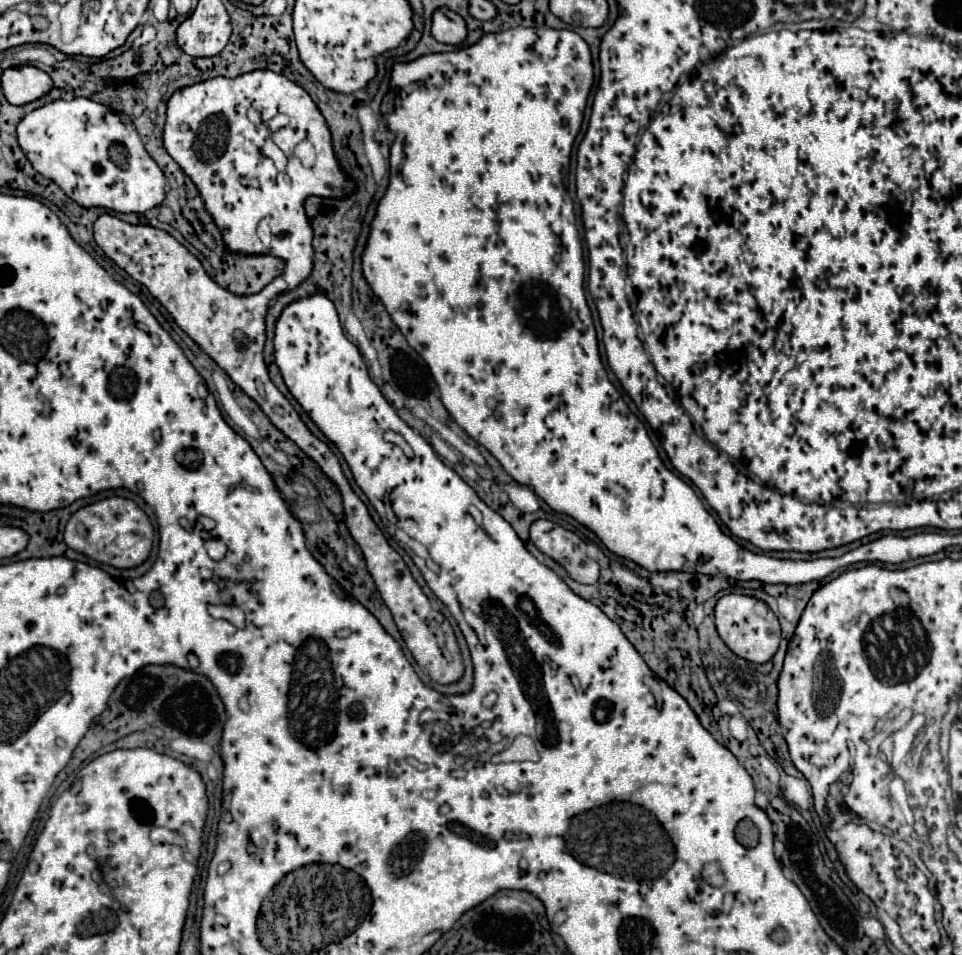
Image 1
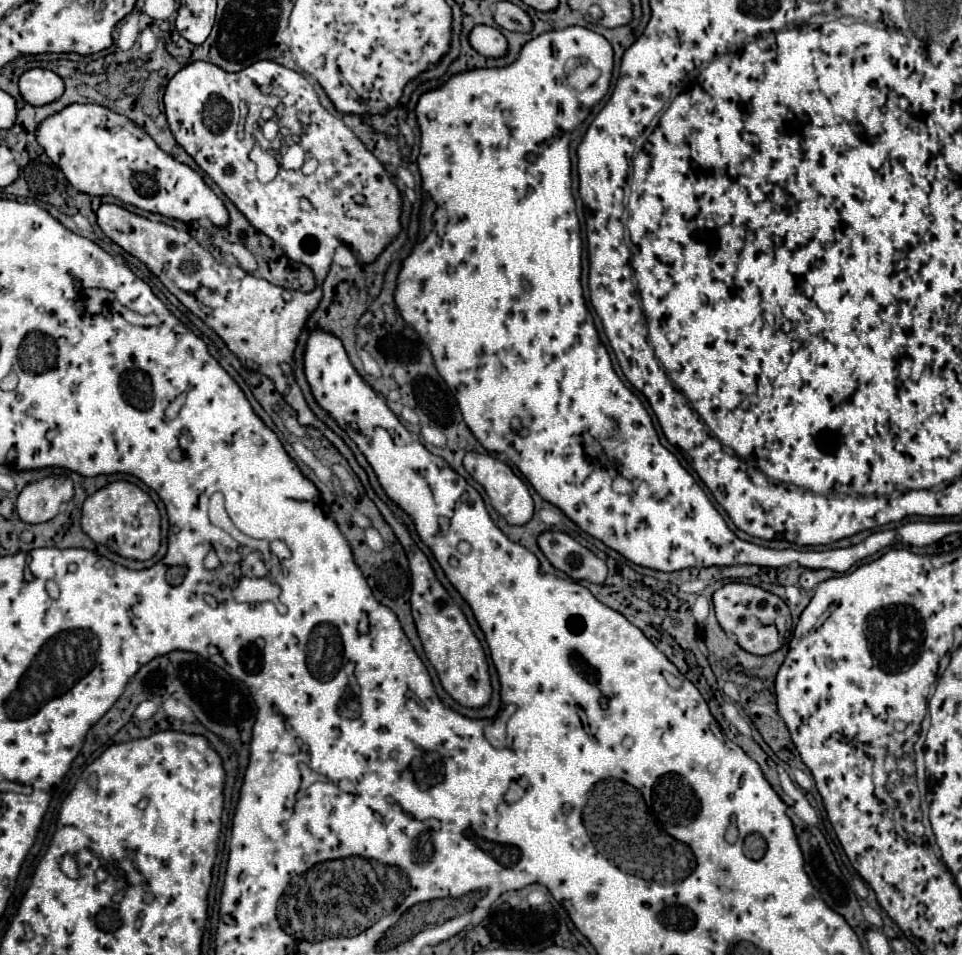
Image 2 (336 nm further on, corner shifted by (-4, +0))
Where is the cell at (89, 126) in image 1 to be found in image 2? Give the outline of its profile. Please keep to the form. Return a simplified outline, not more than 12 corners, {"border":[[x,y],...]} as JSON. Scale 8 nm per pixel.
{"border":[[105,106],[37,138],[79,192],[181,222],[229,224],[199,172]]}

